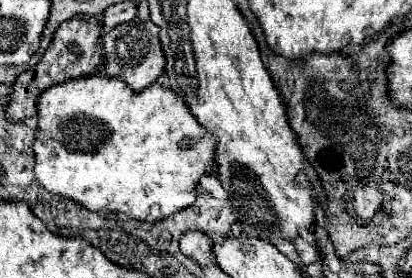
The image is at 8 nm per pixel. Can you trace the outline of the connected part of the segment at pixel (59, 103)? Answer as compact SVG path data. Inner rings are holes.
M91 75L91 77L77 77L71 81L63 81L57 83L53 87L49 87L47 91L43 91L43 95L39 97L39 137L33 145L35 151L35 175L37 181L51 193L55 195L63 195L69 199L75 199L77 203L81 203L83 207L91 209L91 211L117 211L117 213L125 213L137 221L161 221L181 209L187 209L189 205L195 203L197 199L197 185L199 179L203 175L207 175L209 171L213 171L215 167L215 149L217 149L217 141L215 135L207 133L205 127L199 125L199 121L195 119L195 115L191 115L189 107L179 99L179 95L175 91L171 91L169 87L161 85L161 83L153 83L147 89L135 93L131 91L131 87L127 83L123 83L121 79L115 77L107 77L107 75Z

